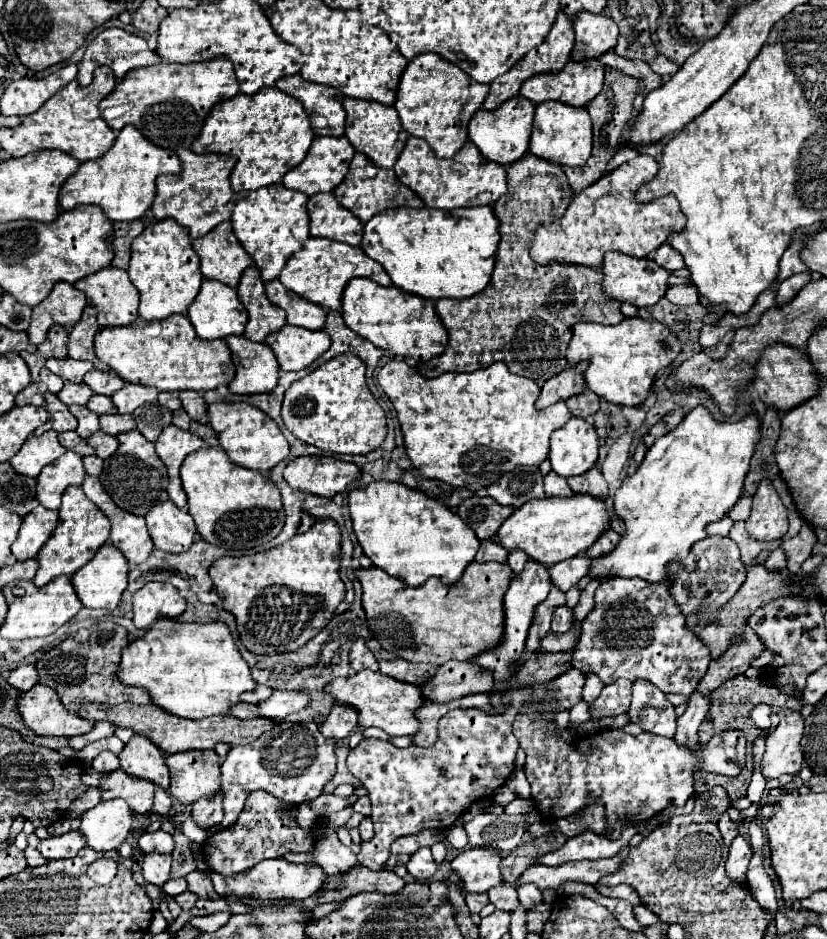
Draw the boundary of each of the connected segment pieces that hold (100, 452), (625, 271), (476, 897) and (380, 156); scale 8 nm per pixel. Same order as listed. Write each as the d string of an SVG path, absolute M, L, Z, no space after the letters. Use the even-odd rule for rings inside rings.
M95 432L91 438L87 438L87 442L95 448L95 452L97 452L97 456L99 458L109 458L115 450L117 450L117 438L115 436L109 436L109 434L105 434L105 432Z
M607 252L605 254L603 274L605 274L605 280L603 280L605 294L609 294L611 298L615 298L619 302L635 304L637 308L657 304L665 296L665 292L669 288L667 286L669 272L665 272L663 268L659 268L653 260L633 258L633 256L625 256L625 254L619 254L619 252Z
M467 894L465 902L467 902L467 908L471 910L471 914L479 914L489 904L489 898L487 898L487 894Z
M345 98L343 106L347 112L345 136L349 138L353 148L369 156L369 160L373 160L373 164L377 164L379 168L393 168L409 138L409 134L403 130L403 124L397 116L397 110L393 106L385 106L369 100L357 100L357 98Z

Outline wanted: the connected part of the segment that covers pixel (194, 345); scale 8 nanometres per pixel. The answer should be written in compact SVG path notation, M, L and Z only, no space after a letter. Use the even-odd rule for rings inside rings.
M173 314L157 322L145 322L137 318L129 326L103 328L95 336L95 354L125 382L153 386L165 392L207 392L221 384L229 384L235 376L235 366L227 342L201 340L185 314Z

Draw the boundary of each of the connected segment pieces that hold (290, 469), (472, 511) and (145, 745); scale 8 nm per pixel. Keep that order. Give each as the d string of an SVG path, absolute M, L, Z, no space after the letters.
M299 456L287 464L283 478L295 490L303 490L321 498L333 498L351 482L359 480L361 470L351 462L329 456Z
M471 496L457 506L457 514L465 520L465 524L469 524L469 528L473 528L479 540L491 540L511 512L513 508L501 506L489 496Z
M133 734L131 742L119 754L121 770L133 778L149 780L163 790L169 788L169 768L165 766L163 752L151 744L149 738Z

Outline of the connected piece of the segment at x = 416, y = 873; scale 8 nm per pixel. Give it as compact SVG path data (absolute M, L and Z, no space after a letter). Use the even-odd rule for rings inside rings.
M419 848L415 854L411 854L407 862L407 872L421 882L433 878L433 874L437 872L437 864L431 856L431 848Z

